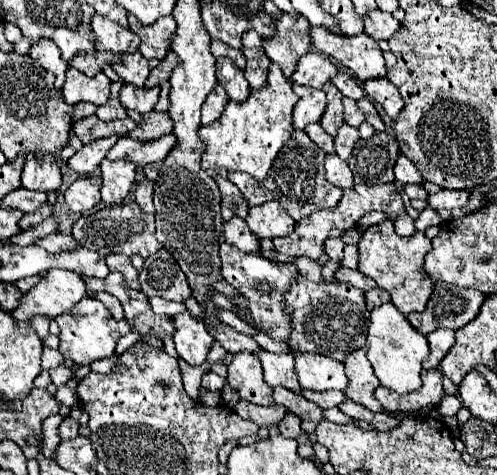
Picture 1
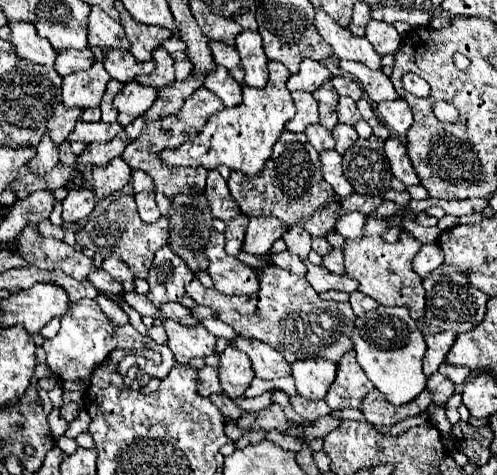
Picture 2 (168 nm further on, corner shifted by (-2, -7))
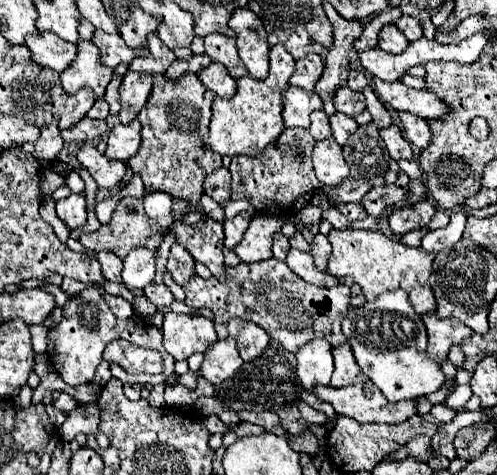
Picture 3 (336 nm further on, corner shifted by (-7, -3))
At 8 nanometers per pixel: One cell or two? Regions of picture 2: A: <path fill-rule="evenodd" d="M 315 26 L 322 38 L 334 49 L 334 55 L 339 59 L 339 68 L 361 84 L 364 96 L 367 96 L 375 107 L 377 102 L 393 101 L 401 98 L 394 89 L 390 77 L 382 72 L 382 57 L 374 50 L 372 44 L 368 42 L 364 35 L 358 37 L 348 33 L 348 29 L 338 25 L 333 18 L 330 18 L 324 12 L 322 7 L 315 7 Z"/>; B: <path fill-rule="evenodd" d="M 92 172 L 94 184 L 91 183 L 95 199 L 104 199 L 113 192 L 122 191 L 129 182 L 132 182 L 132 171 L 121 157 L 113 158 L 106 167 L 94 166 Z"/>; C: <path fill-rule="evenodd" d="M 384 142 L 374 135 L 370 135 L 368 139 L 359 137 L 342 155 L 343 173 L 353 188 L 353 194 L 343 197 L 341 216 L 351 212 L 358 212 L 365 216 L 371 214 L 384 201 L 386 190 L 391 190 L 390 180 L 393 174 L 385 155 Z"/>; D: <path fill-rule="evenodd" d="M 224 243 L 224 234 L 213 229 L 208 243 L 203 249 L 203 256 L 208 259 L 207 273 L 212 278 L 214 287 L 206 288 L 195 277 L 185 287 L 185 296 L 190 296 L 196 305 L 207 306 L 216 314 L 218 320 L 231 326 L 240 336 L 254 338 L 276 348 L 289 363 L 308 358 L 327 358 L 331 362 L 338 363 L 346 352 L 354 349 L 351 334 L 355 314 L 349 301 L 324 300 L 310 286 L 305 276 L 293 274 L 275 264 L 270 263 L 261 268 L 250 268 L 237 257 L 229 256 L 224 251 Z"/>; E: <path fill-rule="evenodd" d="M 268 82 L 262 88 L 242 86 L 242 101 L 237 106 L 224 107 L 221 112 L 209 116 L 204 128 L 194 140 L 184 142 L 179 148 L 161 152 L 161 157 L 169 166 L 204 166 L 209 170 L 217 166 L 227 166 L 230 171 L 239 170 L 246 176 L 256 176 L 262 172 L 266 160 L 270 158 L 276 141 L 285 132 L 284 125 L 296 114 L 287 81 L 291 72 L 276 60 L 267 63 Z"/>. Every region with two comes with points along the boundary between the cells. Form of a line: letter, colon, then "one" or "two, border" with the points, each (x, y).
A: two, border (339, 60), (359, 61), (367, 67), (381, 71)
B: one
C: two, border (353, 193), (368, 195), (383, 196)
D: two, border (253, 268), (259, 287), (252, 294), (230, 295), (221, 293), (213, 288)
E: one

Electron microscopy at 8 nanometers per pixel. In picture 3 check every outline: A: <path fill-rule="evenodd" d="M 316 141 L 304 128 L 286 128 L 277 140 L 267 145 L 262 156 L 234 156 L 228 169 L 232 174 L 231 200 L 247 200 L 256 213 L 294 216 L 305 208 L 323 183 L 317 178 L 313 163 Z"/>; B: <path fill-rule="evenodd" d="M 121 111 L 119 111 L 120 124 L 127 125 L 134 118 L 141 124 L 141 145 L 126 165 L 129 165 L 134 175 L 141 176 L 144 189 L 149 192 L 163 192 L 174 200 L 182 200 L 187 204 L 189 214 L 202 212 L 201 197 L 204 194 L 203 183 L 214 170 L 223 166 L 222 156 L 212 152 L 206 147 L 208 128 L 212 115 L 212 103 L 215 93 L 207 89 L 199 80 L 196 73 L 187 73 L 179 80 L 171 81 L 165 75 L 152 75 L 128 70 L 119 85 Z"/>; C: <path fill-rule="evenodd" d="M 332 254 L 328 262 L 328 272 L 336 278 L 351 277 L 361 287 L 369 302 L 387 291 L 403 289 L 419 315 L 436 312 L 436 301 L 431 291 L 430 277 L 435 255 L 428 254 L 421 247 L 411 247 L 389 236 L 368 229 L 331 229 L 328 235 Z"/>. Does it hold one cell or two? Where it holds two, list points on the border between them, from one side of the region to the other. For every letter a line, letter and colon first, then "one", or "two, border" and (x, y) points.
A: one
B: two, border (153, 75), (152, 89), (146, 102), (137, 113), (137, 117)
C: one

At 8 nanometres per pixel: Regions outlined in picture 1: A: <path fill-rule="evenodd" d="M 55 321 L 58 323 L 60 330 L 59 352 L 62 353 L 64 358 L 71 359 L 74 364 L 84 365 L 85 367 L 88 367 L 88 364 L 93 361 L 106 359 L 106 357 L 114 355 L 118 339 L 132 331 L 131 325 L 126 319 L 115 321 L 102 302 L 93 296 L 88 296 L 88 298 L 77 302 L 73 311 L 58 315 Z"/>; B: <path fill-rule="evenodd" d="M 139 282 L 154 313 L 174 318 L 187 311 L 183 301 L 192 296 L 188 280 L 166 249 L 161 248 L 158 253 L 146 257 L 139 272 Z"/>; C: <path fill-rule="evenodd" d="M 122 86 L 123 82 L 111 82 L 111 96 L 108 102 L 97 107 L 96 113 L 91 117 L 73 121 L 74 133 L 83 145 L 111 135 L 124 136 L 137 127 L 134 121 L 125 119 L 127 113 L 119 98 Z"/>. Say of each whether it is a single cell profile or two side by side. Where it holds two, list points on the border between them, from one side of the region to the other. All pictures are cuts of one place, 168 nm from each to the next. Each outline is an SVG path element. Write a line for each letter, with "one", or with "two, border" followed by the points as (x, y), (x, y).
A: one
B: two, border (149, 298), (159, 295), (172, 301), (182, 302)
C: two, border (94, 114), (104, 120), (124, 119)

